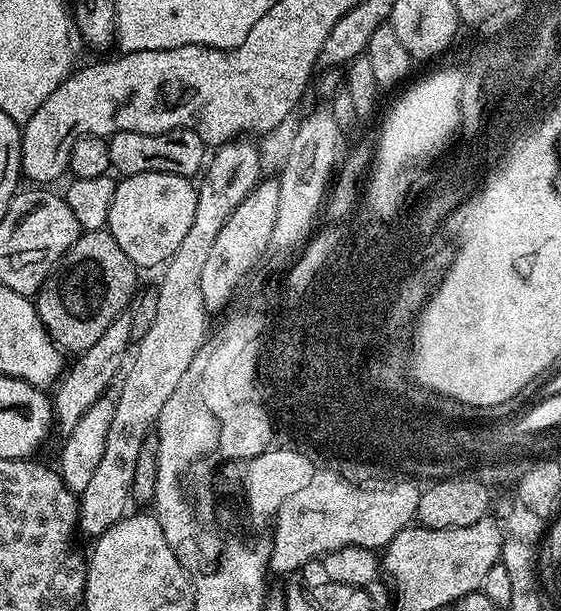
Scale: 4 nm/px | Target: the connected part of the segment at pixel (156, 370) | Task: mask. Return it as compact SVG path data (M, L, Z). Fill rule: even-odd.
M242 137L232 143L221 144L212 152L200 176L202 179L197 187L195 221L191 221L187 237L183 237L179 249L175 249L160 272L161 284L155 292L155 321L151 321L151 329L147 329L142 339L136 340L128 364L129 372L127 367L125 380L124 375L120 380L121 392L115 395L117 404L115 417L111 417L111 425L107 429L107 449L103 449L103 458L99 460L99 466L95 468L87 489L83 489L79 497L80 534L98 537L111 529L111 525L125 518L125 506L131 503L139 449L143 449L143 441L154 430L158 417L163 413L163 405L167 405L167 397L171 397L171 393L175 393L177 386L182 383L183 373L187 373L192 358L206 341L207 312L199 281L202 279L203 265L207 262L207 253L211 253L211 245L215 245L215 237L219 237L227 217L231 217L233 210L247 197L247 193L251 193L263 175L261 155L256 145L247 140Z

